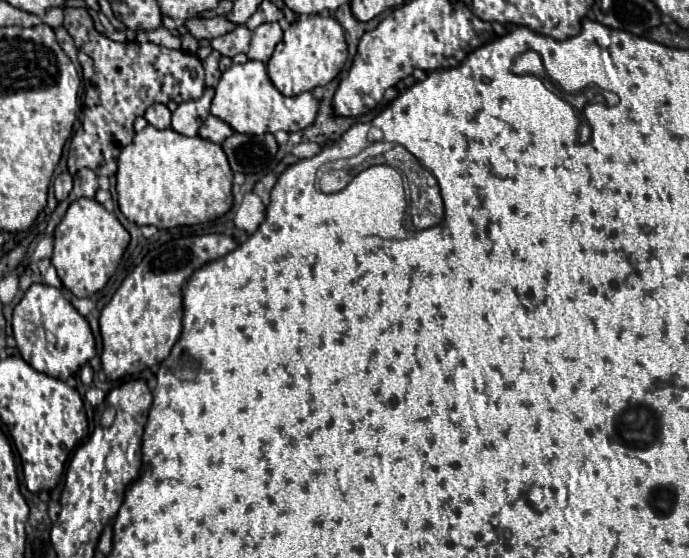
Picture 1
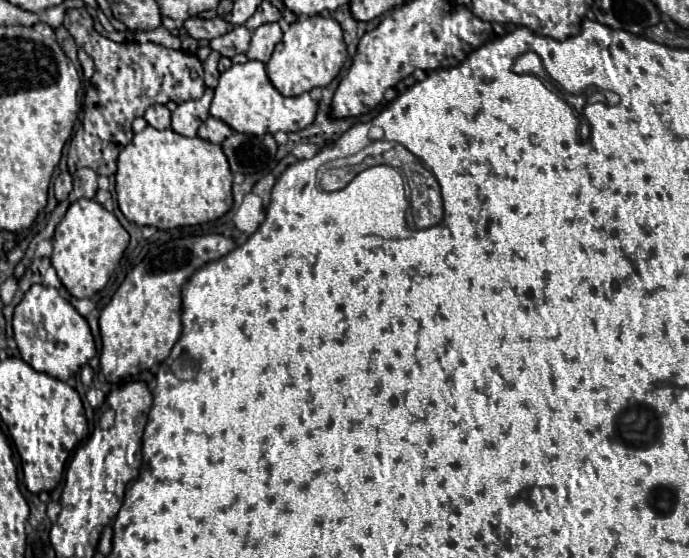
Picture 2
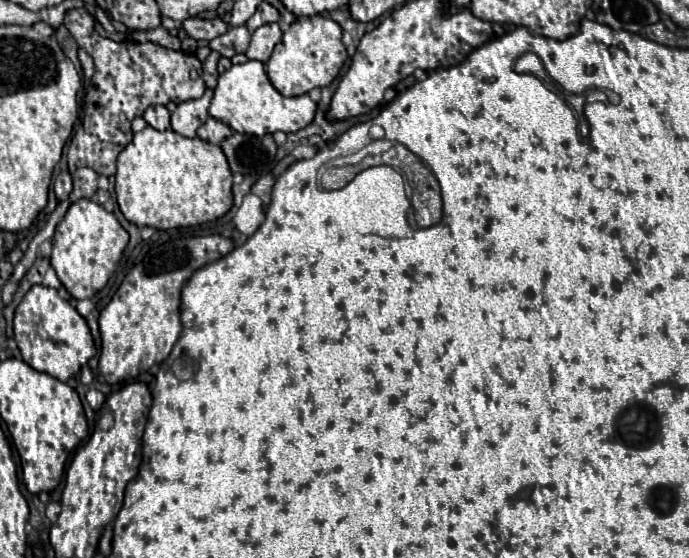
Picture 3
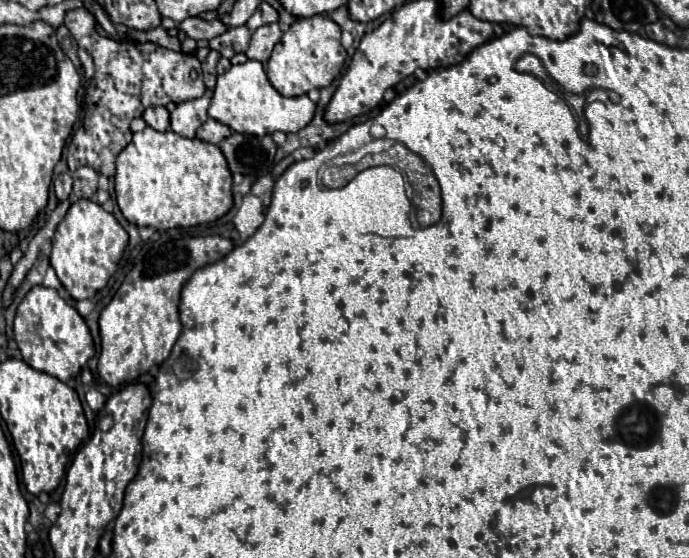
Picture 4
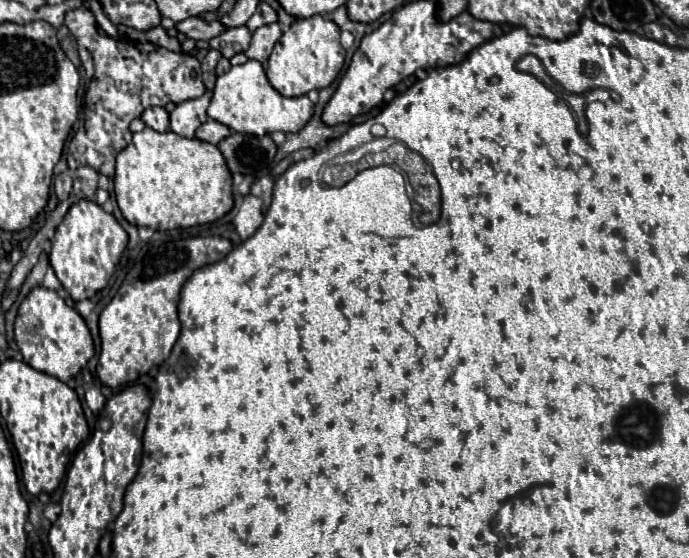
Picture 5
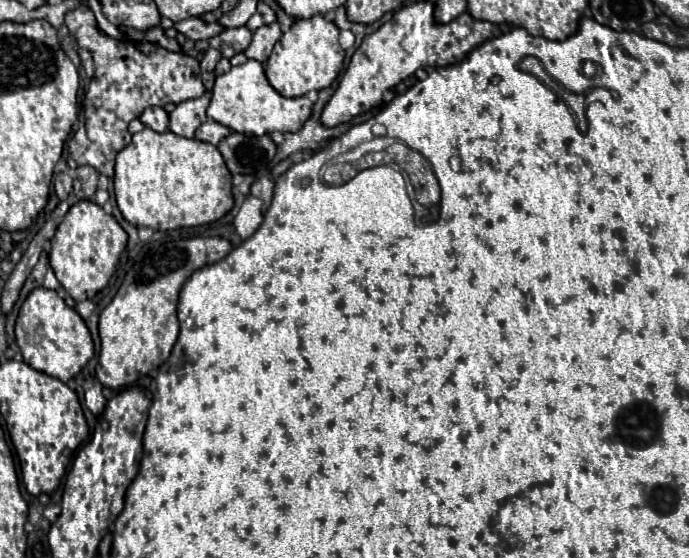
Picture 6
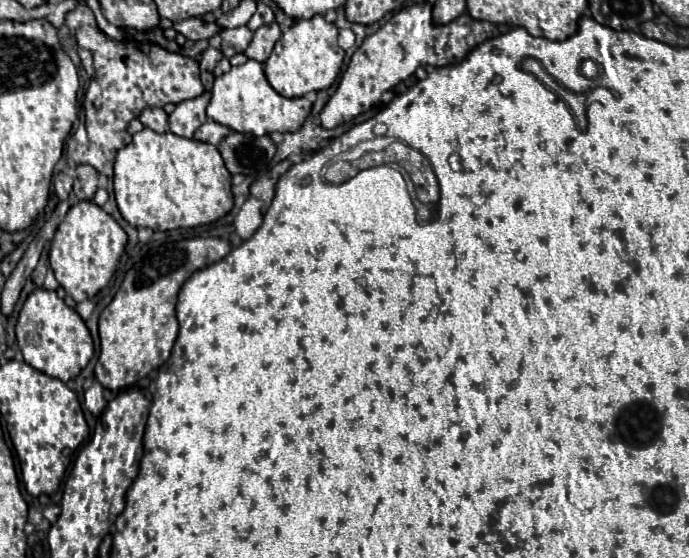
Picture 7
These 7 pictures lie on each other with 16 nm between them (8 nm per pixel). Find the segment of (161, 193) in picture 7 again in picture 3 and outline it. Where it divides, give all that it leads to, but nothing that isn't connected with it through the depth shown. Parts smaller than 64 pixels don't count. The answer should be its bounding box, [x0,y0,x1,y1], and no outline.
[116,126,232,230]

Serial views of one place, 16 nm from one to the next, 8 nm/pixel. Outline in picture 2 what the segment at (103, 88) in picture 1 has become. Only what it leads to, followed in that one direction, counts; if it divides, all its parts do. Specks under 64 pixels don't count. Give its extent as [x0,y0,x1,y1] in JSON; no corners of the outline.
[64,8,206,176]

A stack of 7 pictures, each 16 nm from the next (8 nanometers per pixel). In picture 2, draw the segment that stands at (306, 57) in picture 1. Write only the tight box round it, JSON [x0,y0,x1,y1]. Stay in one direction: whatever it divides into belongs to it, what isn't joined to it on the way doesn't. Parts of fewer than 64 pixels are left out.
[266,16,348,96]

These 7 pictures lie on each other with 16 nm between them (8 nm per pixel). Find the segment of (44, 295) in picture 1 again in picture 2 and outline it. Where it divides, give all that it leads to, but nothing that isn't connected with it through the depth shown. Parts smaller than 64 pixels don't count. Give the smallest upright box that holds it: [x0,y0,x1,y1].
[14,284,96,380]

